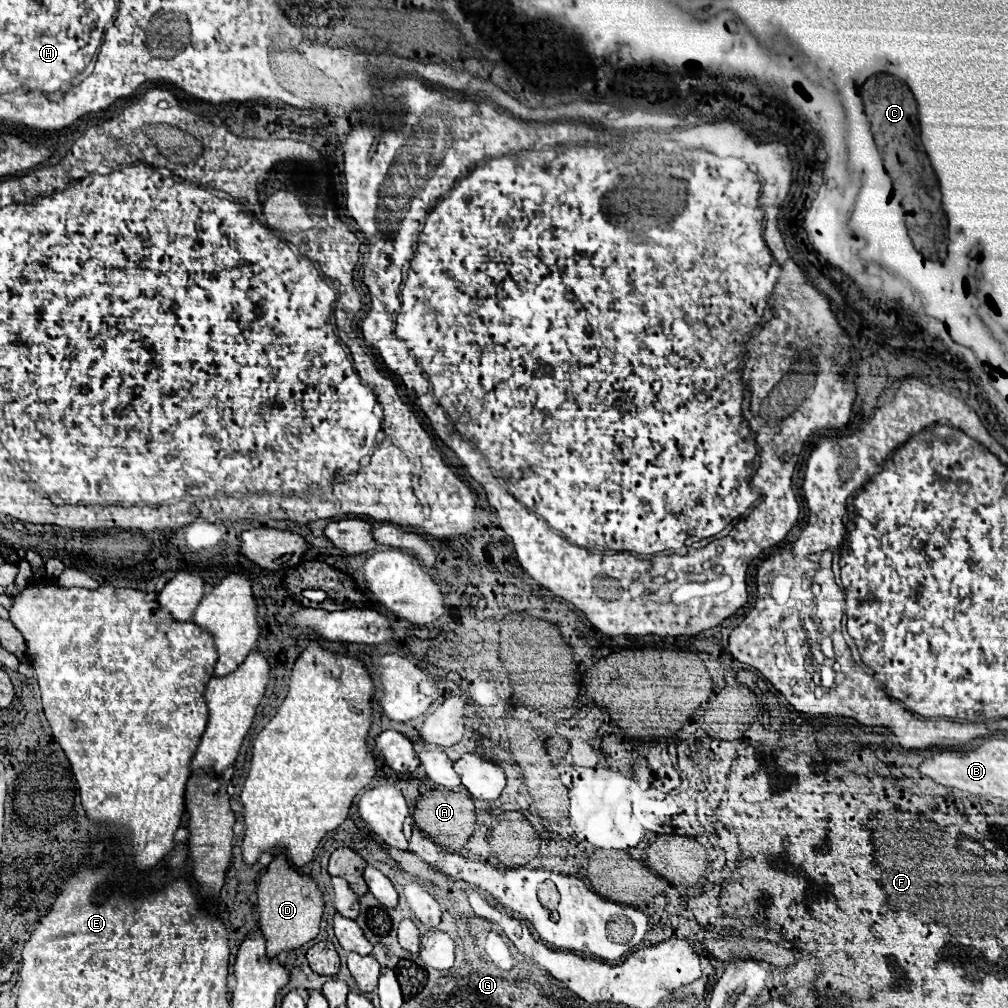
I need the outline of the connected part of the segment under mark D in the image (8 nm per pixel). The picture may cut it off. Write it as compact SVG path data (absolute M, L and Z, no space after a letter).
M278 853L262 873L258 885L258 909L260 909L260 931L266 937L266 951L268 957L274 957L280 951L298 949L300 945L316 939L320 919L324 913L324 897L318 883L310 875L298 873L288 863L286 855Z

